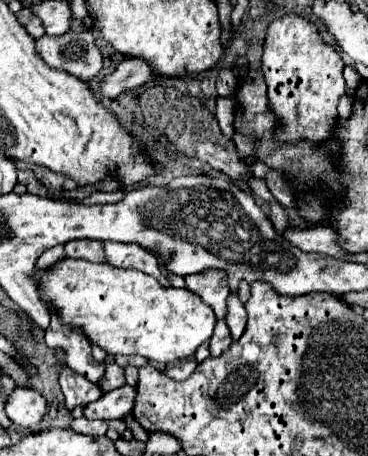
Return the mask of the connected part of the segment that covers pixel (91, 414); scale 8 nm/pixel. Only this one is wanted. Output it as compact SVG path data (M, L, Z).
M128 384L122 388L116 388L108 394L102 394L102 398L98 398L96 402L88 404L84 408L84 416L90 420L94 420L94 418L100 418L100 420L122 418L132 410L134 396L136 396L136 390Z

